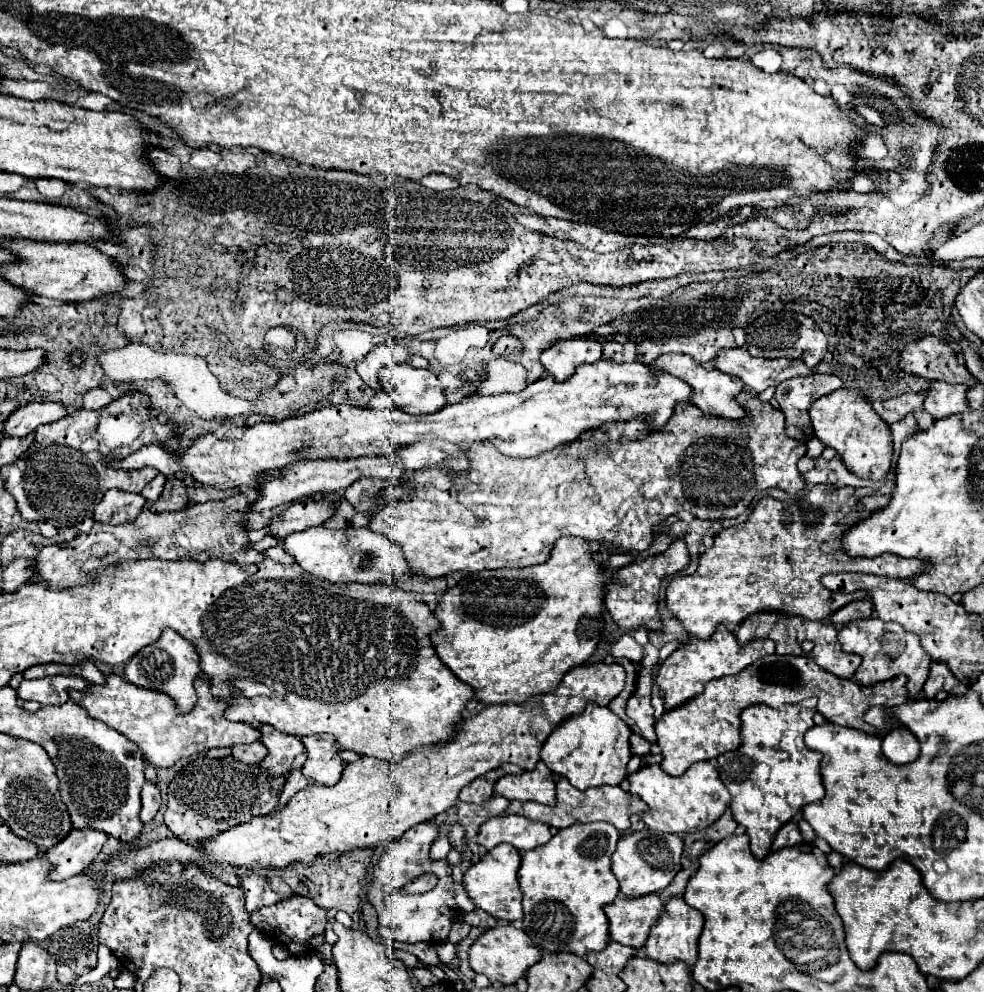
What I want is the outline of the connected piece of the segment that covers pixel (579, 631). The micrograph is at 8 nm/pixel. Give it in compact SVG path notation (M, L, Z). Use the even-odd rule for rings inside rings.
M566 536L566 538L556 540L550 558L544 564L528 566L524 570L520 568L520 570L484 570L484 572L476 572L474 574L474 582L472 580L466 580L466 584L460 584L456 588L448 590L442 596L442 600L438 602L436 610L434 610L434 616L440 622L440 628L430 634L432 646L436 650L436 656L462 682L466 682L468 686L474 688L474 698L478 702L482 702L486 706L492 706L492 704L524 704L524 702L528 702L530 698L534 698L538 694L556 690L558 682L562 682L562 674L564 672L568 672L574 666L580 666L582 662L586 662L594 654L594 648L596 648L596 644L600 640L600 632L602 632L602 626L604 626L604 624L600 624L600 620L602 620L602 612L604 612L602 600L604 600L604 586L606 586L606 582L608 582L608 574L604 572L604 568L600 568L600 562L596 562L592 558L590 544L584 542L582 538L572 538L572 536Z

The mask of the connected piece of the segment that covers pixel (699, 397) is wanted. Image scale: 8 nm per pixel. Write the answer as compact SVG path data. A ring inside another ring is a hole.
M664 354L660 356L658 360L654 360L650 364L652 368L658 368L658 370L666 370L670 372L672 376L688 382L694 390L692 394L692 402L694 406L698 406L702 412L706 414L714 414L714 416L722 416L722 418L734 418L734 420L742 420L746 416L744 408L738 406L738 394L744 392L744 384L740 382L740 378L732 376L732 374L726 374L726 372L720 372L720 370L712 370L712 368L704 368L700 364L696 364L690 356L686 354Z

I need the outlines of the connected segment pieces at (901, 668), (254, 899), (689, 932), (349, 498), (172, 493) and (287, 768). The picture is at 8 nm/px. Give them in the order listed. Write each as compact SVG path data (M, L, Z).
M868 618L868 620L856 620L856 622L844 624L844 628L838 634L838 640L840 640L840 644L846 652L854 652L854 654L862 656L862 664L854 674L854 680L858 684L870 686L870 684L890 680L890 678L896 678L896 676L906 676L908 678L906 686L908 686L910 700L918 698L918 694L922 692L922 686L928 678L932 660L922 650L916 634L906 632L896 622L884 622L880 618Z
M236 866L236 872L240 878L240 888L244 890L246 896L246 910L254 912L262 906L272 906L276 902L282 900L280 894L276 894L270 886L268 886L268 878L254 874L252 870L244 870Z
M682 898L668 900L664 904L664 912L652 926L650 936L646 940L646 956L658 962L668 962L668 964L674 960L682 960L688 966L694 966L698 958L698 936L702 932L702 924L704 924L702 914L696 908L684 904Z
M360 478L342 492L342 498L346 502L350 502L356 512L372 516L372 514L384 510L384 506L388 504L388 500L382 496L382 490L384 490L384 480Z
M170 478L164 486L162 496L152 502L150 510L152 512L166 512L166 510L184 510L188 506L188 496L186 496L186 486L178 478Z
M264 724L260 726L260 742L268 748L268 756L258 764L264 774L270 778L280 778L292 772L296 756L304 754L304 746L300 738L278 732L276 728Z

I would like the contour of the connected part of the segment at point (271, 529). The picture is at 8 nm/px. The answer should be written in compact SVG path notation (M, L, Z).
M304 500L292 504L284 514L274 516L266 528L270 536L274 536L276 540L284 540L288 534L324 524L332 514L334 514L332 504L326 504L322 500L320 502Z

